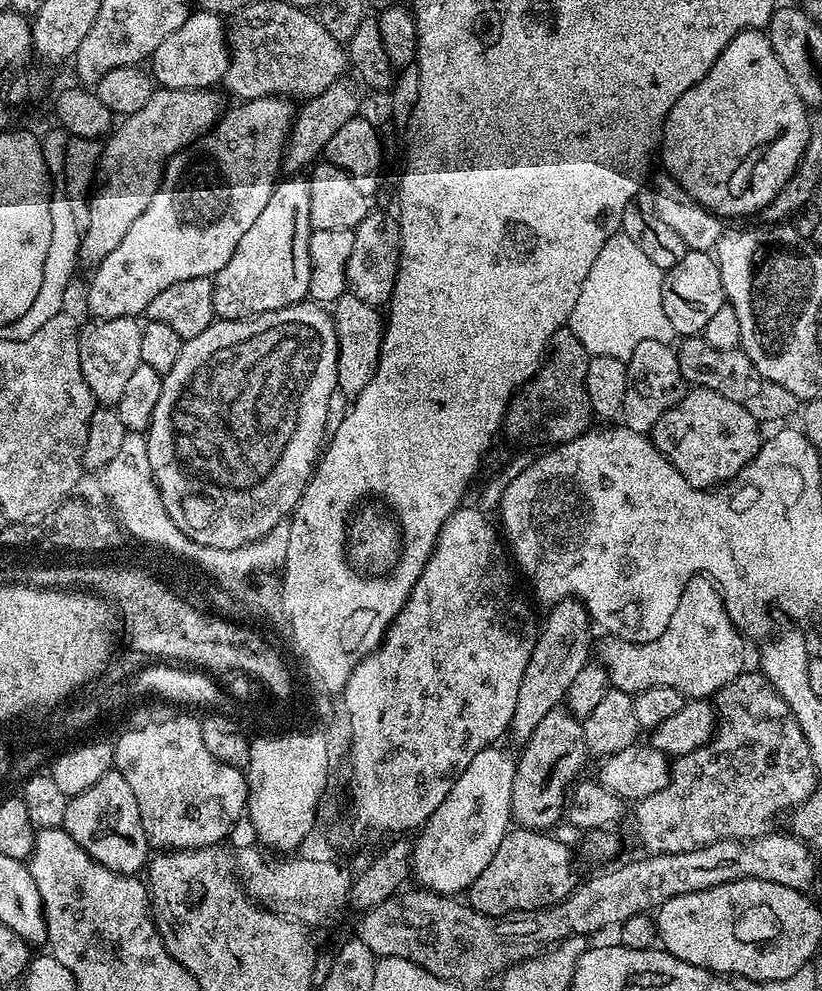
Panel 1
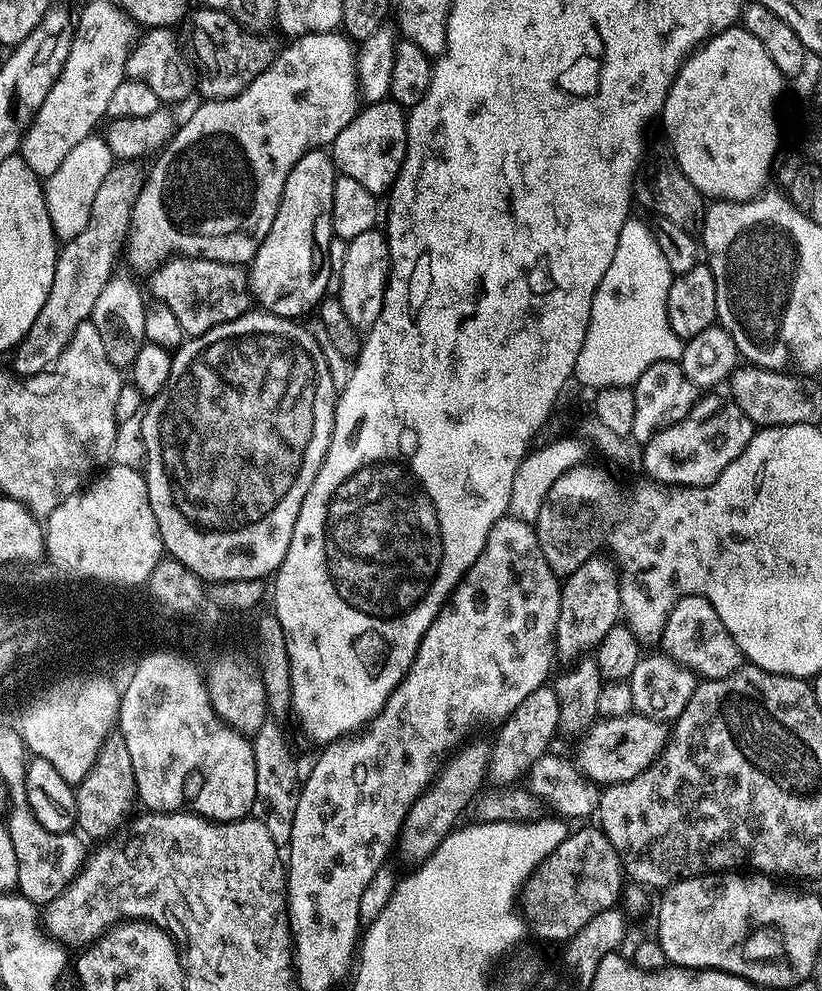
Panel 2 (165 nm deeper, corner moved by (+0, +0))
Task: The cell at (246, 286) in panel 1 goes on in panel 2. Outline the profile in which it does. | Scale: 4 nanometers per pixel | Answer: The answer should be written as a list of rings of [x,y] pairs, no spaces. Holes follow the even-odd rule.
[[[324,150],[307,152],[294,162],[294,170],[290,170],[282,190],[278,214],[274,214],[274,226],[270,226],[270,234],[258,246],[246,272],[251,299],[255,303],[257,300],[263,311],[304,318],[329,291],[328,251],[334,239],[332,203],[337,175],[336,163]]]

